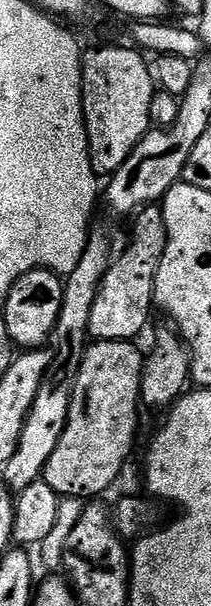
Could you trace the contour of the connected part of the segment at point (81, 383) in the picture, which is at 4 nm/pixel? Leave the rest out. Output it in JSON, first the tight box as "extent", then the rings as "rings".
{"extent":[43,340,145,499],"rings":[[[94,340],[85,351],[85,358],[79,367],[79,375],[75,379],[73,398],[71,399],[71,411],[67,415],[67,427],[63,431],[63,439],[59,439],[59,447],[55,447],[51,459],[47,459],[47,467],[43,474],[43,480],[57,492],[58,497],[97,499],[100,493],[105,493],[117,481],[117,476],[125,469],[125,460],[133,449],[133,440],[137,437],[137,409],[141,405],[141,369],[145,365],[142,350],[136,349],[133,341],[98,341]]]}

